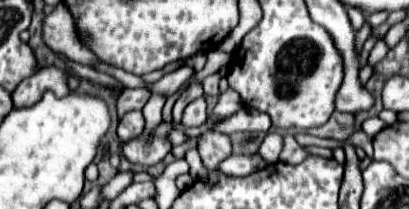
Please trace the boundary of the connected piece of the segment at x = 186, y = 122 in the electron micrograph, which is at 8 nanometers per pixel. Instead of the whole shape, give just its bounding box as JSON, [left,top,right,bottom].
[182,96,206,128]

